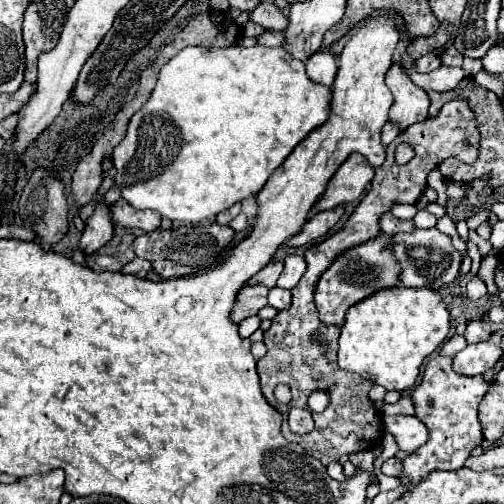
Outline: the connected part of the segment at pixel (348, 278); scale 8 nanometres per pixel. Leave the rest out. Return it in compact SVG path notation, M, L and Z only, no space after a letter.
M377 236L361 246L355 246L341 256L323 272L323 276L317 282L315 290L315 306L319 312L321 322L325 324L337 324L341 326L345 322L345 312L349 306L357 304L359 300L367 298L369 294L381 290L381 288L391 288L399 286L399 264L391 254L391 236Z

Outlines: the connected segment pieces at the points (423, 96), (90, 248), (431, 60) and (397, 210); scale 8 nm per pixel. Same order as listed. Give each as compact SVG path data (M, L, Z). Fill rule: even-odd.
M391 66L385 78L387 88L393 94L393 106L389 110L389 122L397 124L399 130L407 130L415 122L427 118L429 98L427 92L411 82L411 78L399 66Z
M99 204L95 214L85 224L85 230L83 230L83 236L81 236L81 242L79 242L79 250L85 256L95 254L111 238L113 238L113 224L111 224L111 218L109 218L107 204Z
M427 54L427 56L423 56L423 58L419 58L419 60L415 60L415 70L417 72L431 72L431 70L435 70L435 68L439 68L441 66L441 62L439 62L439 56L435 56L435 54Z
M393 204L391 212L397 216L397 218L413 218L417 208L413 204Z

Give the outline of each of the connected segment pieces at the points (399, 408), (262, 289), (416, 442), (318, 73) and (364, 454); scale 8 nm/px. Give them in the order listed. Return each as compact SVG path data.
M409 394L407 396L401 396L399 402L395 402L395 404L383 404L383 410L381 412L383 414L415 414L413 402L411 402Z
M243 286L235 298L235 306L231 310L231 320L233 322L241 322L247 316L257 314L265 304L267 304L267 286Z
M385 416L383 418L387 432L391 432L397 440L399 450L415 452L429 440L427 426L415 416Z
M321 50L315 52L309 60L307 60L307 76L323 86L333 86L335 80L335 72L337 72L337 62L335 56L329 54L329 50Z
M371 449L362 450L361 452L355 452L349 455L349 461L352 463L358 463L358 461L361 461L359 464L360 470L365 471L370 475L371 483L377 479L374 472L374 459L375 457L373 456Z

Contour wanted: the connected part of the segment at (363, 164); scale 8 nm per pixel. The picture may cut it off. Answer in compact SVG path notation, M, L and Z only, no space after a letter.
M351 154L333 174L329 180L329 186L325 188L325 194L319 198L319 202L313 206L311 214L331 210L339 204L347 204L351 200L357 200L367 184L373 180L375 168L361 156L361 154Z

